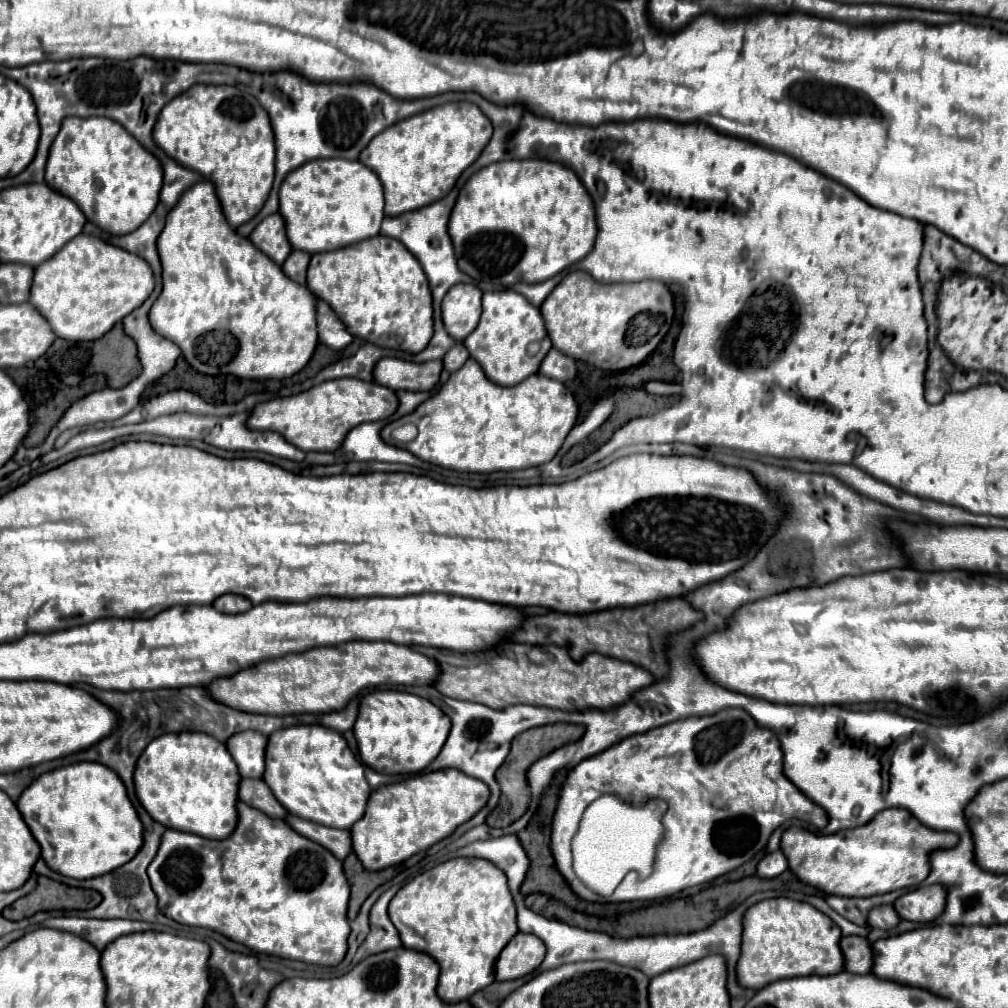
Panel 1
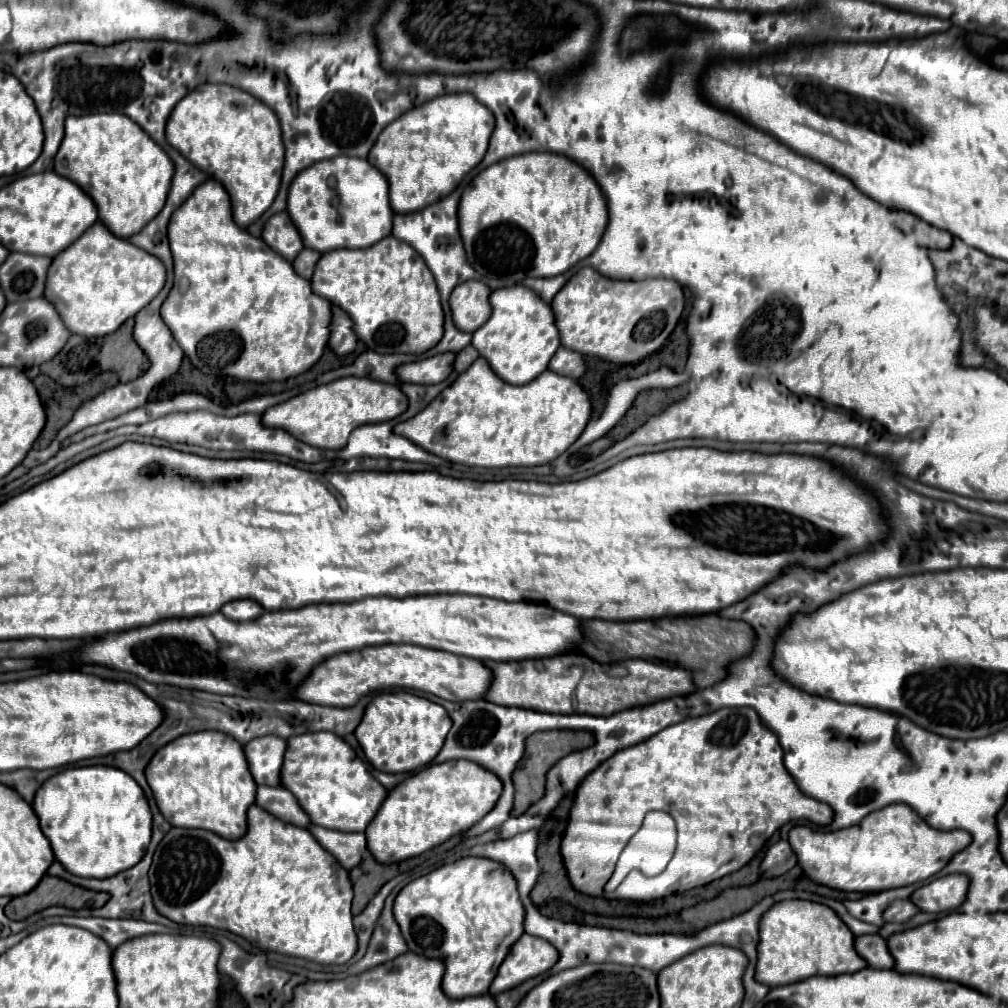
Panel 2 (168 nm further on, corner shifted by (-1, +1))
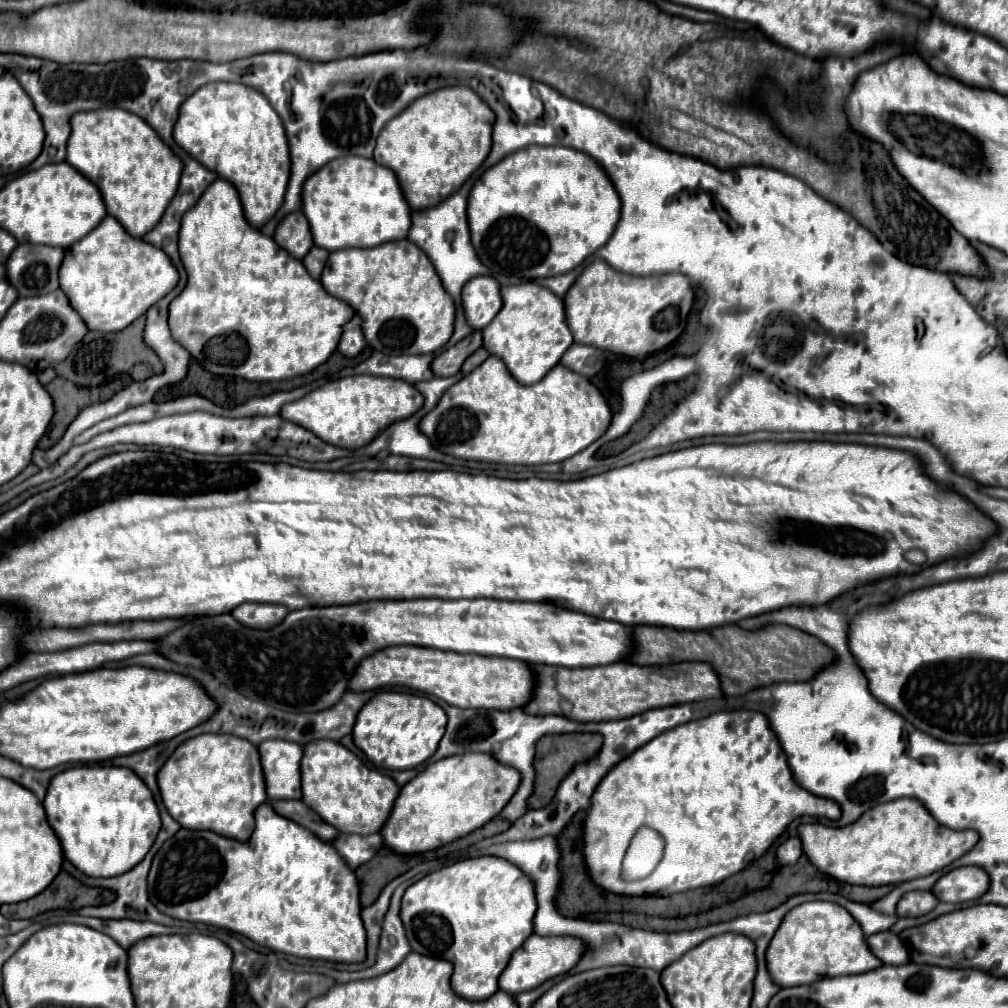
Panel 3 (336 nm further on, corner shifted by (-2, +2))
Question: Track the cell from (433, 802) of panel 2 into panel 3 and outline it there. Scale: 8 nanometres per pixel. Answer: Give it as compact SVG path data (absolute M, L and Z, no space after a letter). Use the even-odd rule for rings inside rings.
M487 753L451 755L431 763L399 793L381 835L397 853L425 853L447 845L497 817L521 783L515 767L499 763Z

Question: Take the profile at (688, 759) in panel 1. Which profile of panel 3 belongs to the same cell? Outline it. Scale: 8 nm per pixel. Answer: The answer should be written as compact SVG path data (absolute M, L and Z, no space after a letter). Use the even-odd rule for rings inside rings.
M737 709L737 711L719 711L713 713L709 717L703 717L699 721L691 721L685 725L675 727L675 731L665 731L663 735L657 735L651 743L643 745L639 751L635 751L631 757L623 759L623 763L615 765L611 769L611 773L599 783L599 787L595 789L595 795L591 797L591 809L589 809L589 817L585 821L585 863L589 869L591 879L601 885L603 889L611 891L611 893L619 893L619 895L673 895L673 893L683 893L689 889L697 889L697 887L709 887L715 885L735 873L739 873L741 869L745 869L751 861L759 859L773 843L775 839L787 829L787 825L795 819L795 817L803 817L803 815L813 815L813 817L827 817L827 819L839 819L841 817L841 807L839 803L825 799L825 797L817 797L811 795L807 789L799 787L791 775L791 769L787 765L787 759L783 755L783 749L777 741L777 735L771 731L767 717L761 711L749 711L749 709ZM641 827L649 827L653 831L657 831L663 839L665 839L665 847L663 847L663 859L659 861L659 865L655 867L655 871L651 871L651 875L643 877L643 879L635 879L635 881L625 881L621 877L623 873L623 857L625 851L633 839L633 835L641 829Z

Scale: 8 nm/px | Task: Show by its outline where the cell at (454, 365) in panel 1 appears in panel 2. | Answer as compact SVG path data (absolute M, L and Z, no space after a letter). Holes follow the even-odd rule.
M466 346L464 350L460 350L460 352L456 354L454 370L456 370L456 372L464 372L476 358L478 358L478 352L476 352L472 346Z

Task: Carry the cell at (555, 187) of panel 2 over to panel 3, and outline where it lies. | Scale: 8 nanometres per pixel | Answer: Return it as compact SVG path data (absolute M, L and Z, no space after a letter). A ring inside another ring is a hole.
M531 145L507 155L477 179L469 195L467 215L471 241L483 265L493 273L513 275L519 279L541 279L575 269L603 247L619 221L621 199L611 179L593 157L559 145Z

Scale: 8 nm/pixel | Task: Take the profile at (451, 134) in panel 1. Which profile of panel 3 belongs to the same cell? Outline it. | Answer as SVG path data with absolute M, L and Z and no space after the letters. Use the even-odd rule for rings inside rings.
M445 85L419 99L391 119L379 133L375 161L395 171L403 195L413 209L427 209L455 193L491 151L495 113L469 85Z

